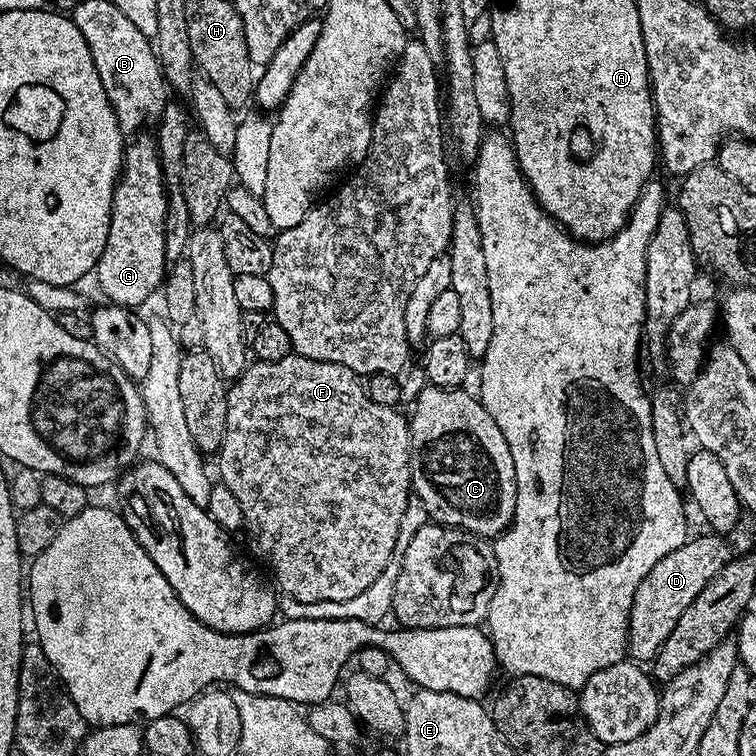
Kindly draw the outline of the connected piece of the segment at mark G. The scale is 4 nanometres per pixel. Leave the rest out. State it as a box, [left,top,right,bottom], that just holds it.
[94,135,169,310]

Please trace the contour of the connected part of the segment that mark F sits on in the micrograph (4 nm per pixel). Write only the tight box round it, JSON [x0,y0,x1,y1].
[219,355,412,602]

